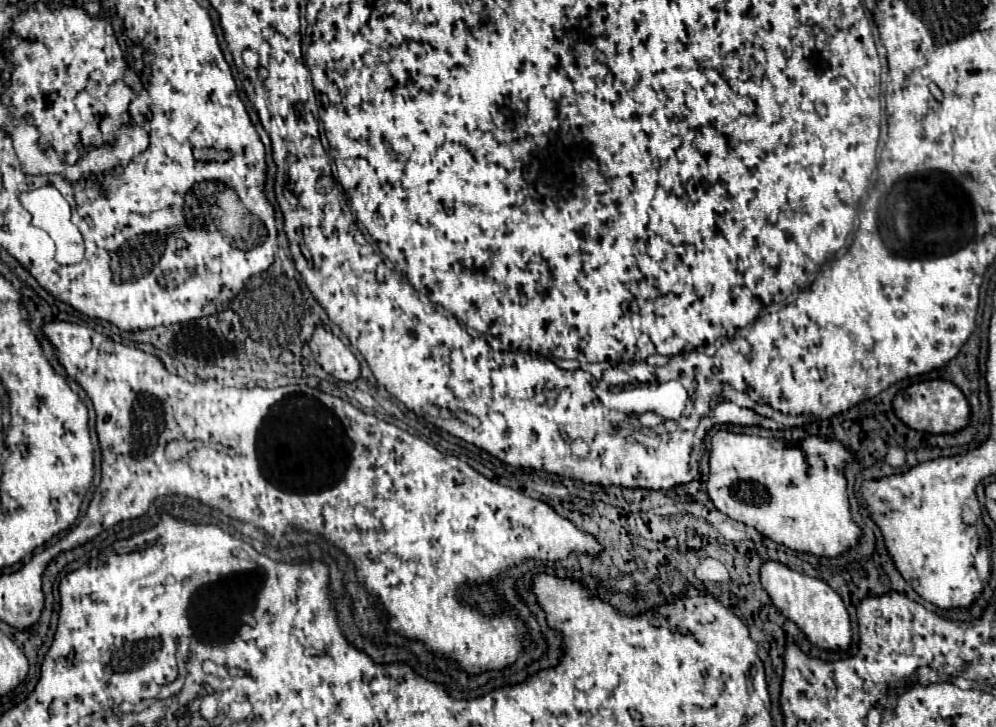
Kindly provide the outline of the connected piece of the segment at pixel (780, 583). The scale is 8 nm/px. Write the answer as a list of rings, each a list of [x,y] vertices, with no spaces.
[[[767,561],[761,567],[761,583],[763,583],[763,589],[769,593],[771,601],[775,603],[775,607],[805,633],[809,643],[813,643],[819,649],[837,651],[837,653],[847,651],[851,647],[849,613],[841,597],[825,581],[811,579],[803,573],[791,571],[781,563]]]

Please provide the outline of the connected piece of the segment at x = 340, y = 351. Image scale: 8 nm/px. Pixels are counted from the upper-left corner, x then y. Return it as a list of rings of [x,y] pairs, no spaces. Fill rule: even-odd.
[[[317,327],[309,347],[315,355],[315,361],[335,379],[355,381],[359,377],[359,361],[349,351],[349,347],[343,345],[343,341],[333,333],[325,331],[323,327]]]

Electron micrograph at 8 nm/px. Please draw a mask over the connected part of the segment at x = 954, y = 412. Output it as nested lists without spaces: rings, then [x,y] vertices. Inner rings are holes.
[[[943,379],[921,381],[907,387],[905,391],[897,393],[897,397],[893,399],[893,409],[905,425],[909,425],[915,431],[923,431],[931,435],[957,433],[969,425],[969,417],[971,417],[969,401],[961,393],[961,389],[951,381],[943,381]]]

